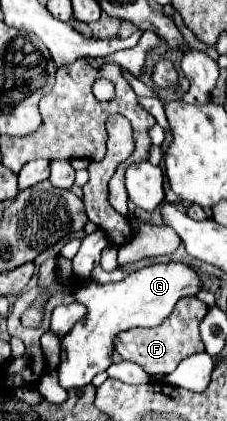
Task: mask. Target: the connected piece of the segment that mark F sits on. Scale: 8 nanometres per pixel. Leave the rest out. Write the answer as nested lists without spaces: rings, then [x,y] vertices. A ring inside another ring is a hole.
[[[181,298],[177,302],[173,314],[157,328],[131,328],[115,338],[115,350],[123,360],[133,360],[139,366],[143,366],[145,372],[149,372],[153,378],[165,376],[173,372],[173,368],[183,360],[197,352],[203,352],[203,342],[199,336],[199,324],[209,312],[207,304],[199,298]]]

